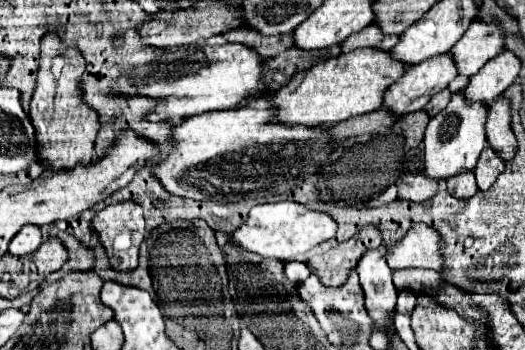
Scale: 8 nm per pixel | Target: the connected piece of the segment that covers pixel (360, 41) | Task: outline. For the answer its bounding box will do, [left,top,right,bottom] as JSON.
[341,24,401,52]

